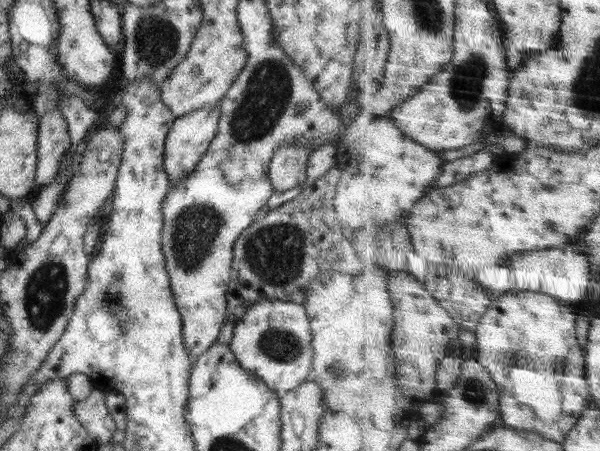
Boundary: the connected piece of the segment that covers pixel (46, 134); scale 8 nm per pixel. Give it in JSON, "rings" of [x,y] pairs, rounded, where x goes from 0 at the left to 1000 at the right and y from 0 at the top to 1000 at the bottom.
{"rings":[[[100,246],[65,255],[63,288],[58,406],[73,417],[92,399],[118,310],[110,264]]]}

